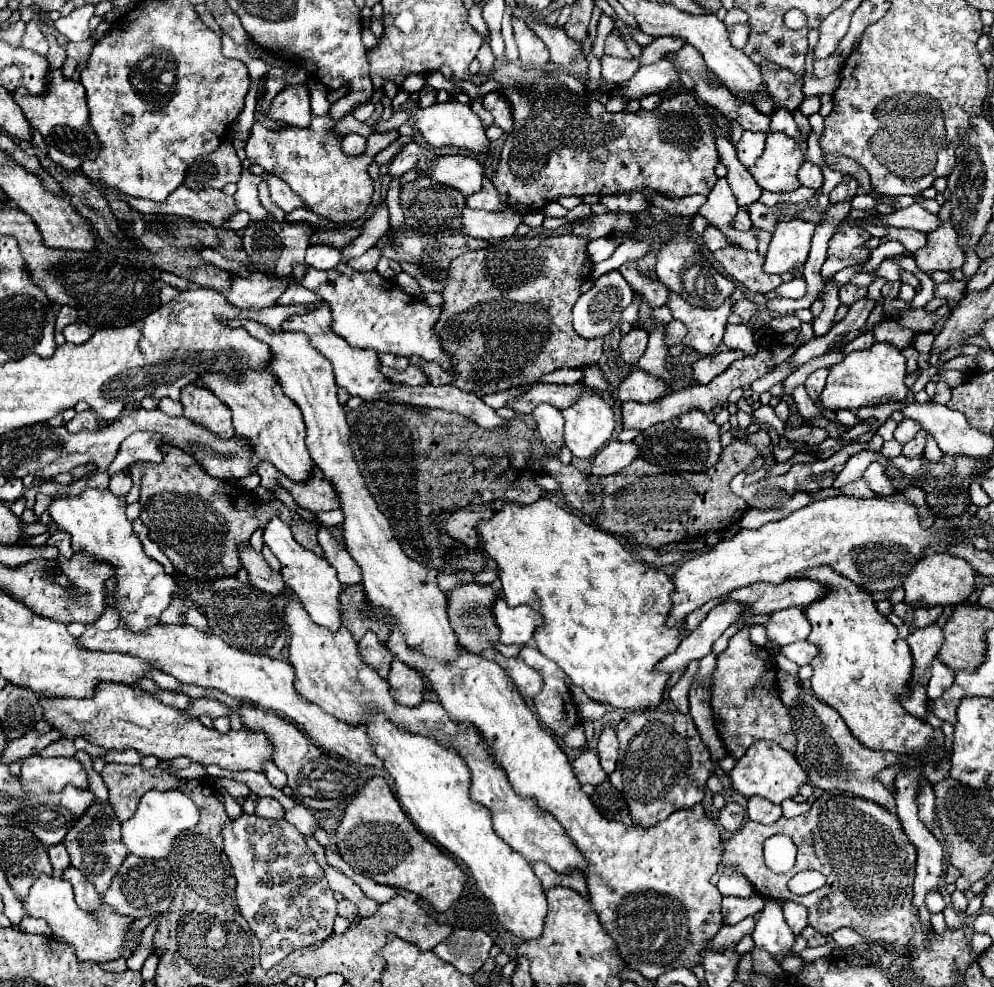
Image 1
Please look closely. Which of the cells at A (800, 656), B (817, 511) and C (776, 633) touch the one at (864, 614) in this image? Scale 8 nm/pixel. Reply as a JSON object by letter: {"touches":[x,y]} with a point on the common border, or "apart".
{"A":{"touches":[816,649]},"B":{"touches":[836,573]},"C":{"touches":[808,621]}}

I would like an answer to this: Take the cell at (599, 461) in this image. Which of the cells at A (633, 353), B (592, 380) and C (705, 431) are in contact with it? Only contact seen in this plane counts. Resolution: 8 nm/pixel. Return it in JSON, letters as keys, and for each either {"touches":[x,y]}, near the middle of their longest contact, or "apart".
{"A":"apart","B":"apart","C":{"touches":[636,447]}}

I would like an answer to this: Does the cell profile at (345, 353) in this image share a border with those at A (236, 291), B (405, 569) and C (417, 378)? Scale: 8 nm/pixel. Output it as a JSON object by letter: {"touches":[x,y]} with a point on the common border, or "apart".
{"A":{"touches":[283,291]},"B":{"touches":[317,350]},"C":{"touches":[386,378]}}

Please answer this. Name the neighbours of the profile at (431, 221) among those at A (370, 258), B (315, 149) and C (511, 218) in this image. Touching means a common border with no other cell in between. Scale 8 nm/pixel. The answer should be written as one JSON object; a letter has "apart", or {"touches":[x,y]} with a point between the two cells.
{"A":"apart","B":"apart","C":{"touches":[462,218]}}

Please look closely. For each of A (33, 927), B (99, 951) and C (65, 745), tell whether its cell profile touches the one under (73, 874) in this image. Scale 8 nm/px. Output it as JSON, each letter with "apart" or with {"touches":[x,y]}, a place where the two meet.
{"A":"apart","B":{"touches":[74,898]},"C":"apart"}

